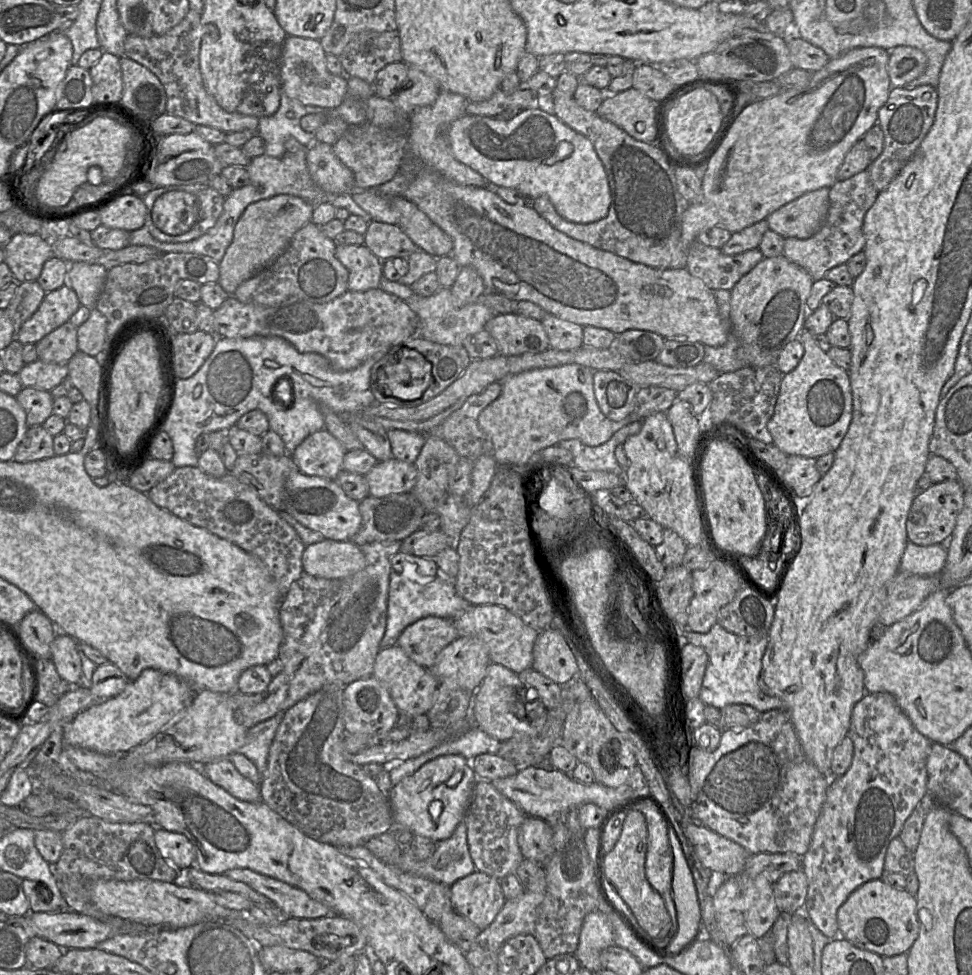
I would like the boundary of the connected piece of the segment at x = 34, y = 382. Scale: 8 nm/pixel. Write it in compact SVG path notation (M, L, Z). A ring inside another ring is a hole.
M38 359L26 364L18 376L23 387L50 392L67 378L68 365L46 363Z

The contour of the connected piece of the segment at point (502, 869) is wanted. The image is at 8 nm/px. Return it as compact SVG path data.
M478 778L466 815L468 849L476 870L498 880L515 873L524 859L517 835L525 816L512 801L498 792L491 781Z

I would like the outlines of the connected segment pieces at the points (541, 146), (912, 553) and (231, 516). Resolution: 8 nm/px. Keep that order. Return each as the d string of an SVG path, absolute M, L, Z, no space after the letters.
M539 107L534 109L524 109L509 120L466 114L451 123L448 128L447 135L453 156L459 162L480 173L486 179L487 183L493 186L493 188L499 186L513 188L523 195L528 201L534 200L539 196L547 196L561 217L575 223L586 224L595 222L604 218L608 213L611 201L609 184L603 164L599 159L592 142L586 136L567 126L555 114L548 114Z
M907 542L901 558L900 571L920 576L936 576L942 572L947 560L947 545L919 546Z
M198 466L176 467L164 480L153 486L147 495L158 507L258 557L267 566L280 600L289 591L291 584L301 576L305 545L295 529L230 472L220 478L214 478L204 473Z

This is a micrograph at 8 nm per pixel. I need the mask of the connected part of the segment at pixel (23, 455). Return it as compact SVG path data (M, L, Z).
M42 425L30 427L20 442L13 460L27 463L51 458L55 455L53 440L54 437Z

